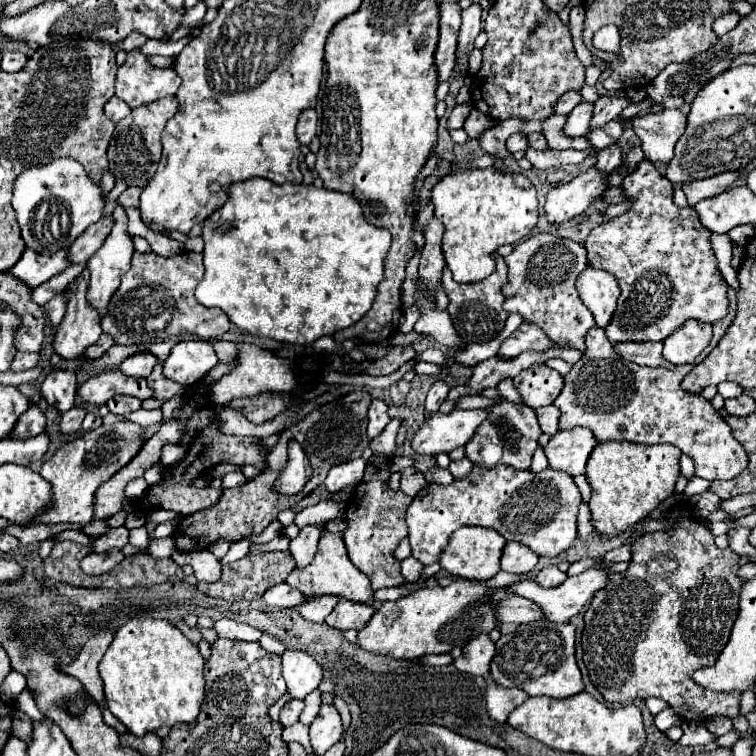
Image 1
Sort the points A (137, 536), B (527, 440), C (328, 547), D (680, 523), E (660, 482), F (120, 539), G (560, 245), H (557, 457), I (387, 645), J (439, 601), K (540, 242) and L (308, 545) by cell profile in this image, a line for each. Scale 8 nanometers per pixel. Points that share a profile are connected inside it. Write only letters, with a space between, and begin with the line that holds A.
A
B
C
D
E
F
G K
H
I J
L

